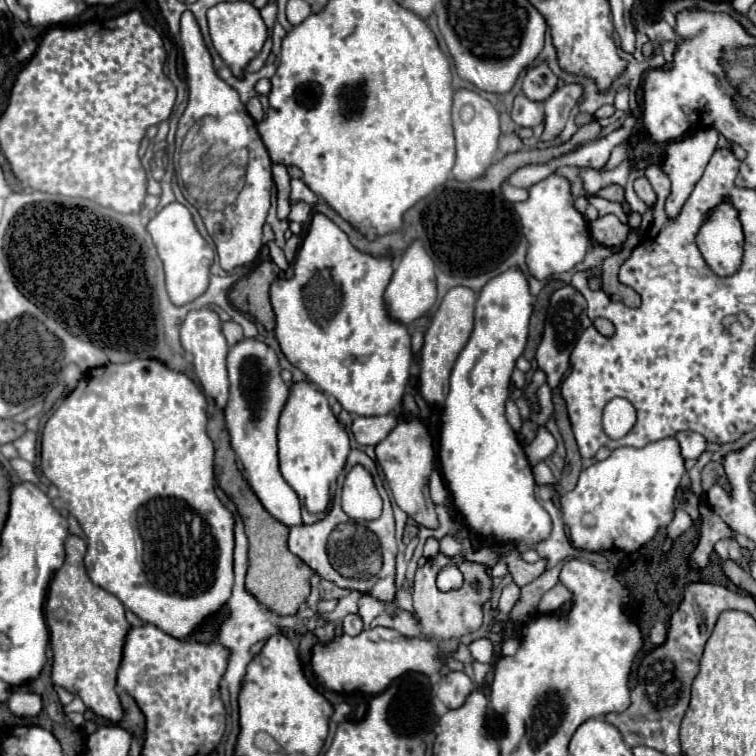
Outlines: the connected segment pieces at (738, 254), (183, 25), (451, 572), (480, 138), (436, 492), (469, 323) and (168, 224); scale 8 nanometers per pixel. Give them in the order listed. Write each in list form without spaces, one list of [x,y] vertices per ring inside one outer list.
[[[731,204],[709,210],[697,234],[697,248],[717,276],[731,276],[743,264],[743,226]]]
[[[185,10],[180,20],[180,44],[185,56],[185,66],[187,66],[187,84],[189,84],[189,102],[179,118],[179,128],[177,128],[177,142],[183,142],[183,136],[187,134],[187,128],[201,120],[203,116],[225,116],[229,112],[241,114],[245,112],[243,102],[239,100],[239,94],[235,88],[231,88],[225,80],[221,80],[213,68],[213,58],[203,42],[203,36],[199,32],[199,24],[193,16],[191,10]]]
[[[449,564],[447,568],[443,568],[437,576],[437,586],[439,590],[451,590],[451,588],[459,588],[463,584],[463,574],[457,570],[457,564]]]
[[[459,88],[453,94],[453,128],[457,140],[457,162],[453,168],[455,180],[475,180],[483,176],[487,166],[493,162],[499,138],[499,114],[489,100],[473,90]]]
[[[435,468],[433,474],[431,474],[431,480],[429,480],[429,488],[431,488],[431,500],[435,504],[445,504],[447,498],[449,498],[449,490],[441,478],[441,472]]]
[[[455,286],[451,288],[445,298],[441,300],[439,308],[433,314],[431,326],[427,328],[425,334],[425,344],[421,348],[421,394],[429,404],[443,404],[449,392],[449,376],[453,370],[453,364],[461,350],[465,348],[471,330],[473,330],[473,308],[475,308],[475,292],[465,286]]]
[[[179,202],[167,204],[163,210],[159,210],[151,218],[151,222],[147,224],[147,232],[151,234],[151,238],[157,246],[159,258],[163,260],[165,282],[167,282],[167,292],[169,292],[171,302],[181,306],[181,304],[187,304],[187,302],[195,300],[197,296],[201,296],[209,284],[209,268],[213,264],[215,250],[199,234],[187,206],[183,206]]]

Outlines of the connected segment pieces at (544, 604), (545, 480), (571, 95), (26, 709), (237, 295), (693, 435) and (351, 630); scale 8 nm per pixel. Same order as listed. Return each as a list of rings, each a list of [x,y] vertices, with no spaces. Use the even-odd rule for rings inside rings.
[[[557,584],[555,588],[551,588],[551,590],[541,598],[539,610],[541,610],[541,612],[551,612],[551,610],[559,608],[563,602],[571,600],[571,598],[573,598],[573,594],[571,594],[563,584]]]
[[[539,462],[535,468],[533,468],[533,474],[535,474],[535,482],[537,484],[553,484],[553,474],[549,470],[549,466],[545,462]]]
[[[573,82],[573,84],[563,84],[561,88],[557,88],[543,102],[545,104],[545,132],[541,140],[551,140],[563,130],[571,108],[577,104],[581,96],[583,96],[583,86]]]
[[[13,692],[11,698],[9,698],[9,710],[15,714],[15,716],[37,716],[43,708],[43,698],[35,692],[25,692],[25,694],[19,694],[19,692]]]
[[[261,262],[241,284],[233,286],[229,292],[231,304],[243,314],[249,314],[257,322],[261,322],[267,330],[275,328],[275,314],[269,302],[269,286],[277,280],[279,268],[273,262]]]
[[[677,432],[675,434],[675,438],[679,440],[679,444],[681,444],[681,454],[683,454],[683,458],[699,458],[703,452],[705,452],[705,448],[707,448],[707,440],[701,436],[701,434],[697,434],[697,432]]]
[[[349,614],[343,618],[343,632],[349,636],[357,636],[363,630],[363,620],[359,614]]]

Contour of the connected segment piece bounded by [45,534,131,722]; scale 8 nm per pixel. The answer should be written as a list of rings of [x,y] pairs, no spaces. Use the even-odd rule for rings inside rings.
[[[69,534],[65,540],[67,558],[55,572],[45,604],[45,620],[49,626],[53,651],[53,682],[77,694],[97,716],[119,722],[123,716],[119,696],[115,692],[117,670],[123,660],[123,648],[131,624],[125,618],[125,606],[107,590],[93,584],[85,572],[85,540]]]

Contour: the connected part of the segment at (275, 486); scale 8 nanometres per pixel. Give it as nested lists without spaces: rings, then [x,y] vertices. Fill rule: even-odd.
[[[241,340],[229,348],[229,402],[225,406],[225,424],[231,436],[231,448],[247,470],[247,482],[255,490],[265,510],[287,526],[299,526],[301,502],[293,488],[281,478],[277,458],[277,420],[287,402],[289,388],[281,380],[281,366],[277,354],[259,340]]]

